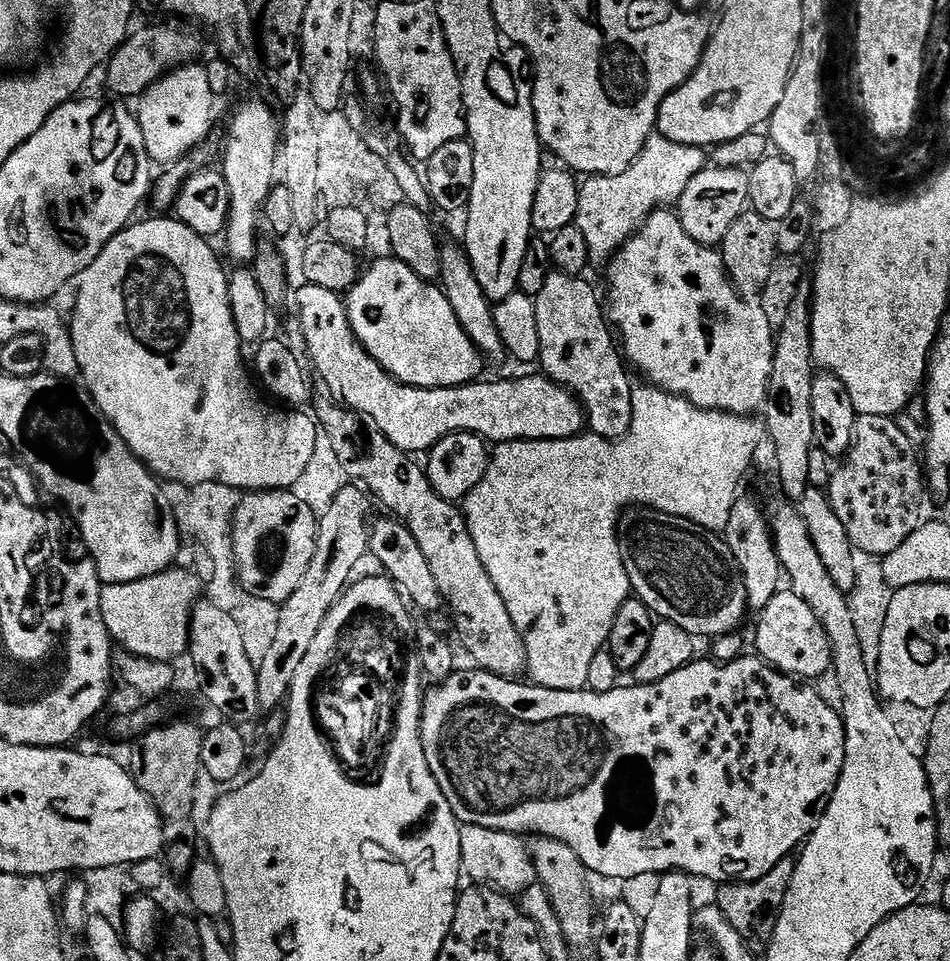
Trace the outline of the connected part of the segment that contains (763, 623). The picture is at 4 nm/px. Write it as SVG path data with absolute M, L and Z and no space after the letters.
M781 590L759 613L760 625L756 628L756 648L760 659L793 678L820 676L832 666L832 643L820 624L816 611L797 592Z

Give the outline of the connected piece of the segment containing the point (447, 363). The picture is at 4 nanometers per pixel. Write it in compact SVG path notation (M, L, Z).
M387 258L376 260L363 269L360 280L346 294L348 317L364 349L396 380L413 384L419 388L457 388L459 384L471 384L486 363L475 342L462 328L450 298L446 298L443 287L431 280L423 280L410 266L401 260Z

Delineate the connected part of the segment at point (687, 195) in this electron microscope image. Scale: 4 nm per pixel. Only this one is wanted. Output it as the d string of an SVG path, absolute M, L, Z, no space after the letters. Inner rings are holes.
M705 166L701 172L694 174L690 186L686 186L678 201L678 215L686 234L700 244L723 245L726 234L730 234L730 226L734 226L749 207L748 179L749 173L742 168Z

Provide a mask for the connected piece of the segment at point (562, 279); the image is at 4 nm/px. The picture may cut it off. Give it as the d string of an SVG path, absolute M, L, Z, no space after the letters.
M550 271L546 278L542 292L535 299L538 322L538 336L541 339L541 350L538 359L543 375L555 384L563 384L565 388L576 393L584 405L586 424L595 435L603 440L621 440L628 435L632 419L634 418L634 406L632 398L632 380L628 377L629 365L618 347L617 337L610 327L610 321L606 315L605 305L596 297L596 292L580 276L568 276L565 272Z

